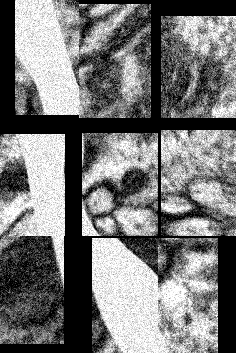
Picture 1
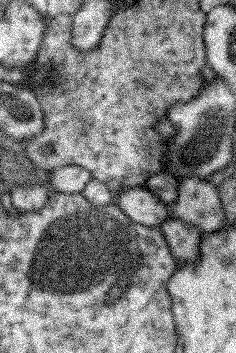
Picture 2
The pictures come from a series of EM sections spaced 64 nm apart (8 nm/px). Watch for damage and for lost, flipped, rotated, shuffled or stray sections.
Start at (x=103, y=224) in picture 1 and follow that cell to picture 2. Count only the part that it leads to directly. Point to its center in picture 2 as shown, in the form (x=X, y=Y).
(x=96, y=193)

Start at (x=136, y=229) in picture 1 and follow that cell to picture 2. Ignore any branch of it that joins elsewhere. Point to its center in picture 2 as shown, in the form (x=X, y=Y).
(x=141, y=207)

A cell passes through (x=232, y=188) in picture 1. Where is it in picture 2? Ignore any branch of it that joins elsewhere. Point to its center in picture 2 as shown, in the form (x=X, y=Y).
(x=197, y=203)

